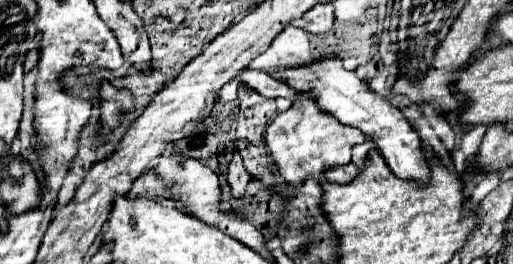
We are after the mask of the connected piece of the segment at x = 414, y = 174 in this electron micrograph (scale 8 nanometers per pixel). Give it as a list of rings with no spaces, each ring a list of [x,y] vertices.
[[[322,59],[316,61],[310,67],[294,67],[294,69],[272,69],[272,77],[286,81],[296,91],[312,91],[316,103],[322,111],[332,113],[336,119],[340,119],[346,125],[358,127],[366,137],[370,137],[376,145],[382,157],[386,159],[388,167],[400,177],[400,179],[416,179],[426,181],[428,179],[428,163],[420,149],[420,137],[414,131],[414,127],[408,123],[408,119],[400,113],[398,107],[390,105],[384,97],[372,93],[364,79],[356,77],[354,71],[346,71],[338,59]]]

